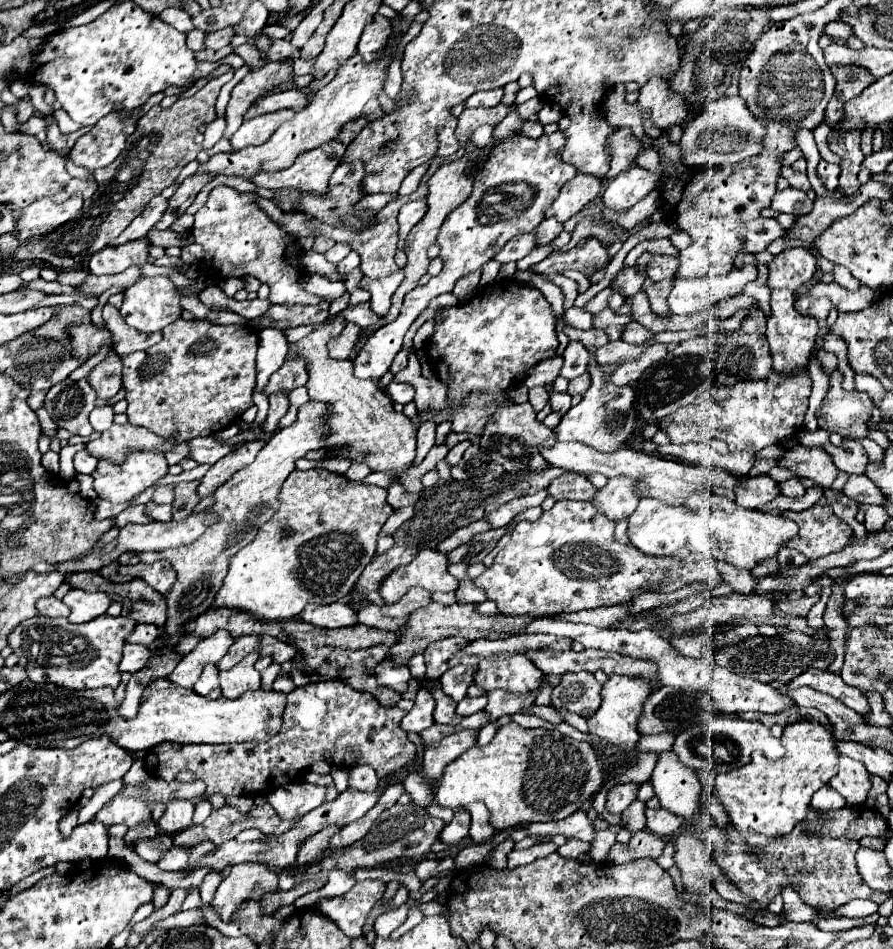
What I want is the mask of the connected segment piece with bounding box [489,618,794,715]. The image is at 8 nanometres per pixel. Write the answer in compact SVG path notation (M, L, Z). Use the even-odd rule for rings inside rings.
M539 618L528 624L521 631L511 634L489 635L490 640L506 639L515 634L523 633L554 633L554 635L562 635L568 637L572 641L582 643L584 647L594 647L594 649L602 649L602 651L616 651L634 659L642 659L642 661L652 661L656 663L658 671L660 671L660 683L662 685L672 685L672 687L692 687L698 691L706 691L712 695L712 699L716 701L716 705L722 709L722 713L730 715L736 711L760 711L760 713L782 713L788 711L790 707L794 707L794 701L788 699L786 695L782 695L780 691L772 689L766 683L760 683L756 679L752 679L750 675L736 675L728 669L722 667L712 667L710 661L704 659L686 659L680 657L672 645L662 639L658 633L654 633L652 629L642 629L642 631L628 631L628 629L598 629L598 627L590 627L590 625L574 625L574 623L566 621L554 621L551 618Z

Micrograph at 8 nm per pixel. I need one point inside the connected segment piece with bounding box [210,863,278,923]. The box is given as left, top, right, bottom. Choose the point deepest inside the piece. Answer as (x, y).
(236, 889)

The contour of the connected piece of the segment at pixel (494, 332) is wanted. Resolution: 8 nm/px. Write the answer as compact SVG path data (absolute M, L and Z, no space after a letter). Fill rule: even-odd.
M512 281L508 283L508 287L492 287L492 291L478 293L468 303L442 307L442 321L436 319L434 323L434 335L432 335L428 355L430 355L430 361L434 363L438 379L448 387L446 399L460 401L462 407L458 411L452 411L450 405L446 405L444 409L418 411L416 427L424 421L434 421L436 425L442 421L450 421L454 433L470 433L480 437L484 433L486 423L496 413L496 409L512 405L512 399L508 397L486 397L486 395L506 395L506 391L516 381L526 377L528 369L532 369L544 359L554 357L556 349L558 349L558 333L556 333L556 317L552 313L552 307L546 301L546 297L530 285Z

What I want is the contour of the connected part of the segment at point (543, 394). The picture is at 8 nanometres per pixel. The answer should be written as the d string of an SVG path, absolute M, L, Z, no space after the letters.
M534 387L530 389L530 405L536 409L536 411L542 411L548 403L548 391L544 387Z

